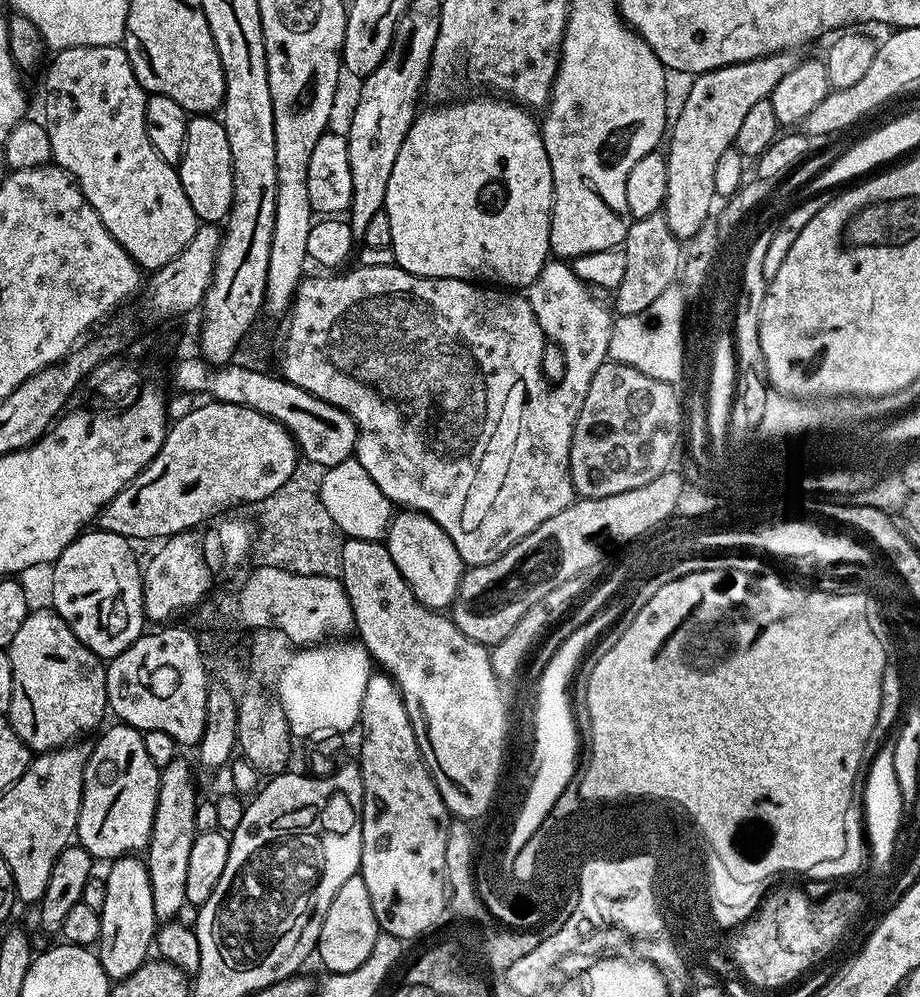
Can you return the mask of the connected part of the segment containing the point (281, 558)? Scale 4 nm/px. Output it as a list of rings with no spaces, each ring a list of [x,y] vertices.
[[[306,459],[297,461],[294,474],[290,476],[286,484],[279,487],[274,494],[270,494],[262,502],[260,510],[264,512],[264,524],[268,530],[268,548],[266,550],[265,563],[273,565],[276,570],[282,566],[304,572],[304,570],[322,570],[328,574],[336,574],[342,560],[342,546],[338,541],[344,538],[343,533],[337,528],[326,506],[320,498],[322,479],[328,468],[318,462],[310,462]]]

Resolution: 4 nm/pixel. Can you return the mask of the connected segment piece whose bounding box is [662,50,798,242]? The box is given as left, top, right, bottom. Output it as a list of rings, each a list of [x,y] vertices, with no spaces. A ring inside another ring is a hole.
[[[792,50],[776,52],[772,56],[701,72],[693,79],[696,81],[689,86],[688,97],[680,113],[677,116],[675,113],[666,136],[668,165],[666,198],[662,211],[677,240],[689,241],[698,234],[708,217],[713,215],[712,203],[718,200],[714,190],[714,170],[718,166],[719,156],[726,154],[726,150],[735,145],[738,129],[754,102],[769,99],[774,86],[778,86],[778,82],[782,82],[782,78],[794,70],[798,63],[796,55]]]

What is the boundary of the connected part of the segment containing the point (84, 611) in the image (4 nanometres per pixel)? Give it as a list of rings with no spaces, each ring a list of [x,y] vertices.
[[[85,530],[51,565],[51,607],[95,656],[122,654],[146,628],[142,564],[132,553],[133,541],[103,530]]]

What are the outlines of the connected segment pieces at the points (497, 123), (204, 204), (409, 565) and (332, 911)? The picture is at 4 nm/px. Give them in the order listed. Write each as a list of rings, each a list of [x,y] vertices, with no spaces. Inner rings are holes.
[[[480,98],[484,100],[464,100],[461,104],[449,103],[447,106],[432,106],[429,112],[421,111],[413,120],[402,150],[398,150],[398,159],[394,161],[394,170],[390,173],[390,182],[386,185],[384,212],[390,218],[391,259],[397,268],[406,270],[415,276],[430,278],[454,278],[487,282],[492,286],[503,286],[508,290],[524,290],[534,283],[538,274],[550,259],[550,226],[552,225],[552,171],[550,158],[546,158],[546,146],[540,137],[541,125],[529,109],[503,98]]]
[[[196,114],[189,119],[184,157],[180,160],[178,171],[182,190],[186,198],[190,198],[197,221],[219,225],[232,209],[232,155],[226,130],[215,115]]]
[[[400,510],[388,523],[386,543],[390,558],[394,558],[394,566],[398,566],[402,578],[406,578],[418,602],[437,610],[451,609],[466,565],[454,542],[450,542],[450,534],[446,534],[446,530],[442,530],[442,526],[438,526],[438,522],[426,514]]]
[[[358,874],[346,878],[324,915],[320,940],[316,944],[318,957],[328,967],[329,973],[358,970],[358,966],[370,958],[370,950],[374,950],[374,942],[380,935],[382,933],[378,918],[374,918],[374,906],[370,902],[370,890],[366,890],[366,882]]]

